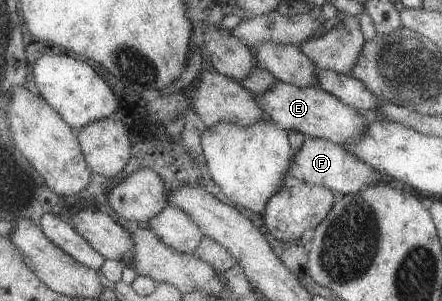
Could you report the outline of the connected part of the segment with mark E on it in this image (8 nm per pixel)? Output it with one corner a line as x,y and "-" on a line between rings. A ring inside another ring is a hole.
275,81
267,90
261,94
253,94
252,97
263,116
286,131
293,129
302,132
305,137
325,139
338,145
356,139
359,135
362,136
365,118
360,116
352,106
343,104
338,98
327,94
317,86
301,88

